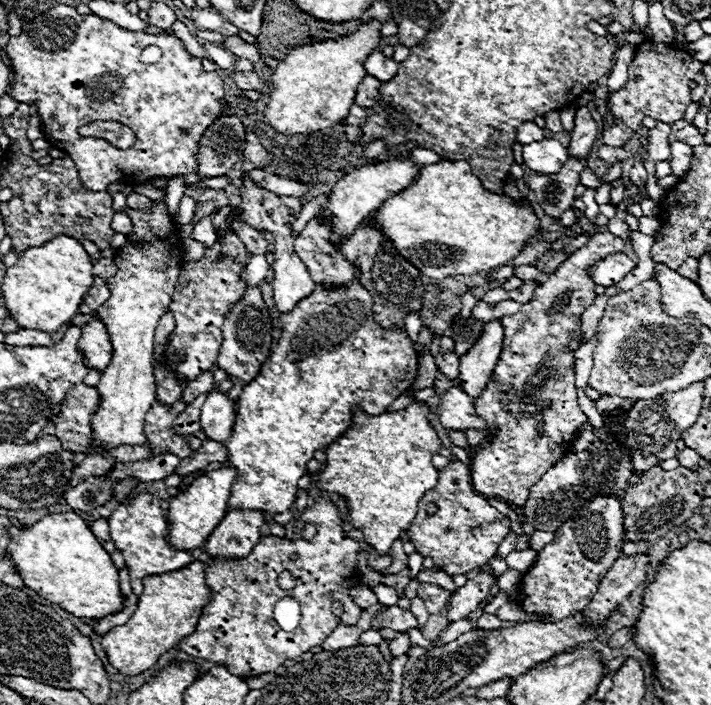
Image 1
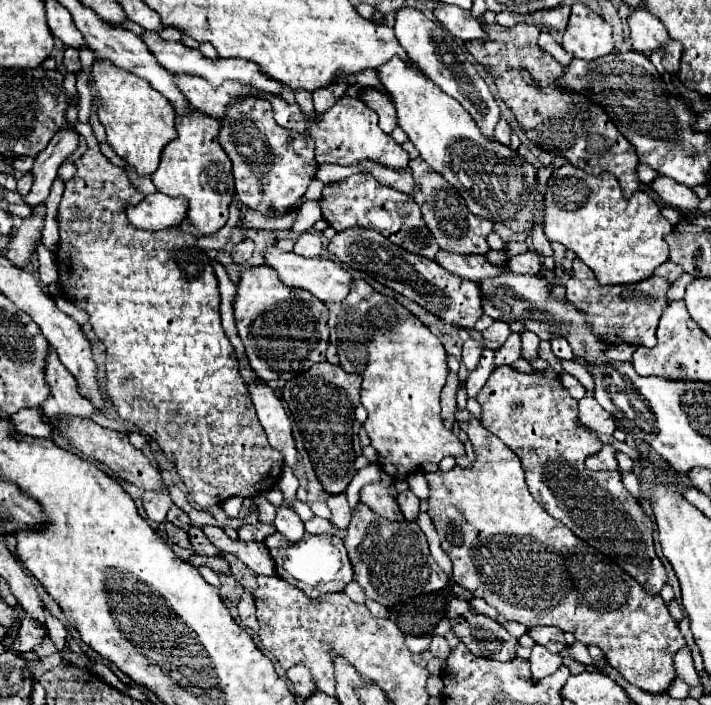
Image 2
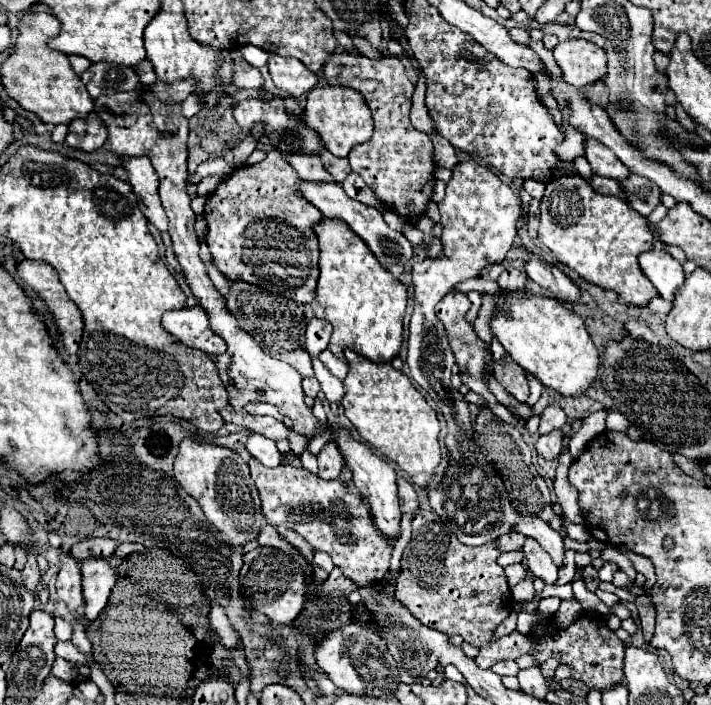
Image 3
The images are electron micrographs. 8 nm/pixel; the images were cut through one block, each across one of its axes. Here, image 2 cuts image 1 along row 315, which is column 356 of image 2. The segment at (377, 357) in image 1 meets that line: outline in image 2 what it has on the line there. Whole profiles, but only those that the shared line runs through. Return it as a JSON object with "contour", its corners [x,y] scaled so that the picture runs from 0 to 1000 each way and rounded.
{"contour":[[[512,397],[498,400],[498,409],[487,426],[459,434],[464,440],[464,485],[475,494],[478,519],[487,528],[501,528],[509,533],[506,567],[518,584],[512,610],[532,641],[534,667],[557,681],[565,681],[585,672],[596,655],[616,658],[624,647],[653,647],[653,630],[630,607],[624,607],[619,590],[619,556],[630,533],[627,496],[622,485],[577,440],[571,440],[554,423],[529,414]]]}

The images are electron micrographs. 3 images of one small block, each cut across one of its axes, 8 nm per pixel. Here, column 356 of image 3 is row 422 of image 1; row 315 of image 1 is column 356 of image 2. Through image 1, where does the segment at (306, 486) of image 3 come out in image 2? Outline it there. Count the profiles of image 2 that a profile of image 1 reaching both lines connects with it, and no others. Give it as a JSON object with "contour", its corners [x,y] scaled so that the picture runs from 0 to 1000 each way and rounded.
{"contour":[[[504,715],[484,774],[498,806],[498,823],[512,834],[520,851],[529,851],[537,860],[554,860],[577,845],[622,837],[630,828],[630,817],[605,789],[599,760],[585,740],[546,740],[512,715]]]}

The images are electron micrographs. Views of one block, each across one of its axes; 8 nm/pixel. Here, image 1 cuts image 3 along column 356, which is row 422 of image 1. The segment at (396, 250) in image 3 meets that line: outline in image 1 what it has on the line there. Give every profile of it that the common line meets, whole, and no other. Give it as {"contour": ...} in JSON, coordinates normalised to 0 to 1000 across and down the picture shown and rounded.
{"contour":[[[307,553],[293,556],[281,587],[284,613],[295,624],[315,627],[326,616],[329,596],[332,596],[332,567],[323,567],[321,559]]]}

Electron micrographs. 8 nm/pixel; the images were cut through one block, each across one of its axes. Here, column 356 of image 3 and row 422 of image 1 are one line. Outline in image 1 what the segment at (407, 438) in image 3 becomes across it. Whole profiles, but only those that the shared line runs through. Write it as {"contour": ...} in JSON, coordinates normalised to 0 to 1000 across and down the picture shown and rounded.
{"contour":[[[579,570],[560,584],[518,590],[498,576],[495,607],[459,638],[459,658],[447,672],[447,692],[459,701],[481,704],[489,712],[489,738],[512,755],[515,769],[543,786],[551,769],[571,752],[588,723],[588,709],[616,684],[608,647],[622,627],[602,596],[605,579]]]}

